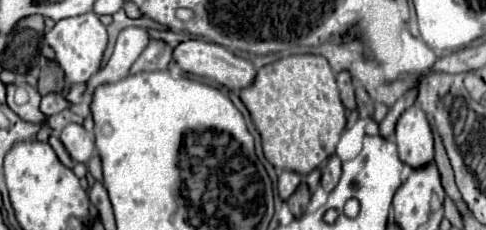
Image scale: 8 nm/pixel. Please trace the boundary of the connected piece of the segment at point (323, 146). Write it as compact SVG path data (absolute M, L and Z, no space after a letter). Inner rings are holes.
M291 55L259 69L253 83L239 93L243 105L249 109L255 129L263 141L265 159L277 169L289 169L299 175L311 173L335 151L335 145L345 129L345 107L337 93L335 73L321 55Z

